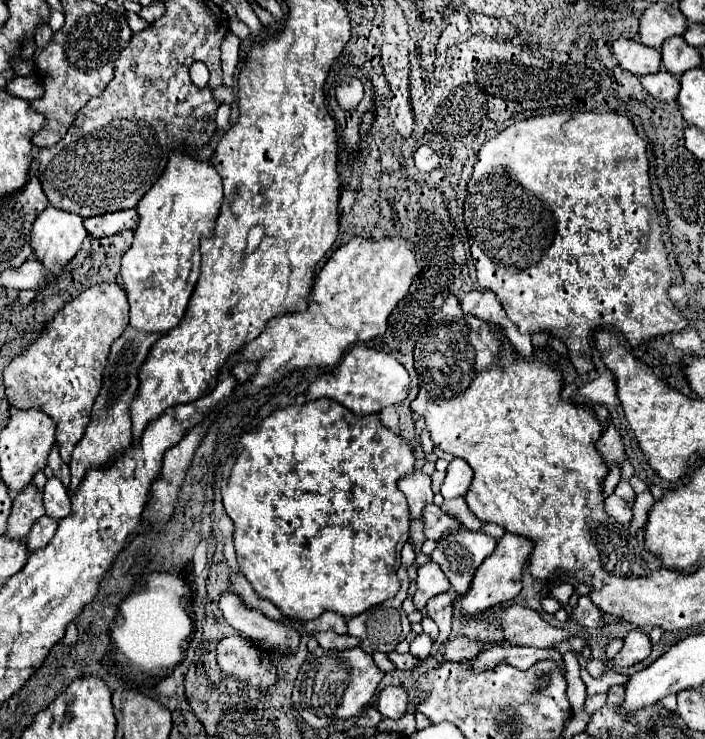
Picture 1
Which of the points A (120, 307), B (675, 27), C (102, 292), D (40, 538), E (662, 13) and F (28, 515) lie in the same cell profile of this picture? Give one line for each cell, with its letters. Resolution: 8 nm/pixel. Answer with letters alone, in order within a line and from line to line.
A C
B E
D
F

